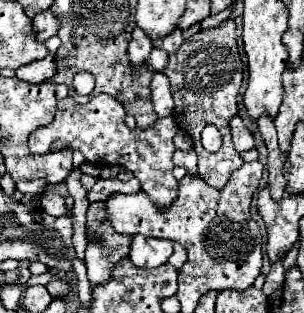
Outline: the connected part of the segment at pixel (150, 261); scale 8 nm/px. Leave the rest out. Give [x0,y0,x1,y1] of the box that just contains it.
[129,235,173,269]

